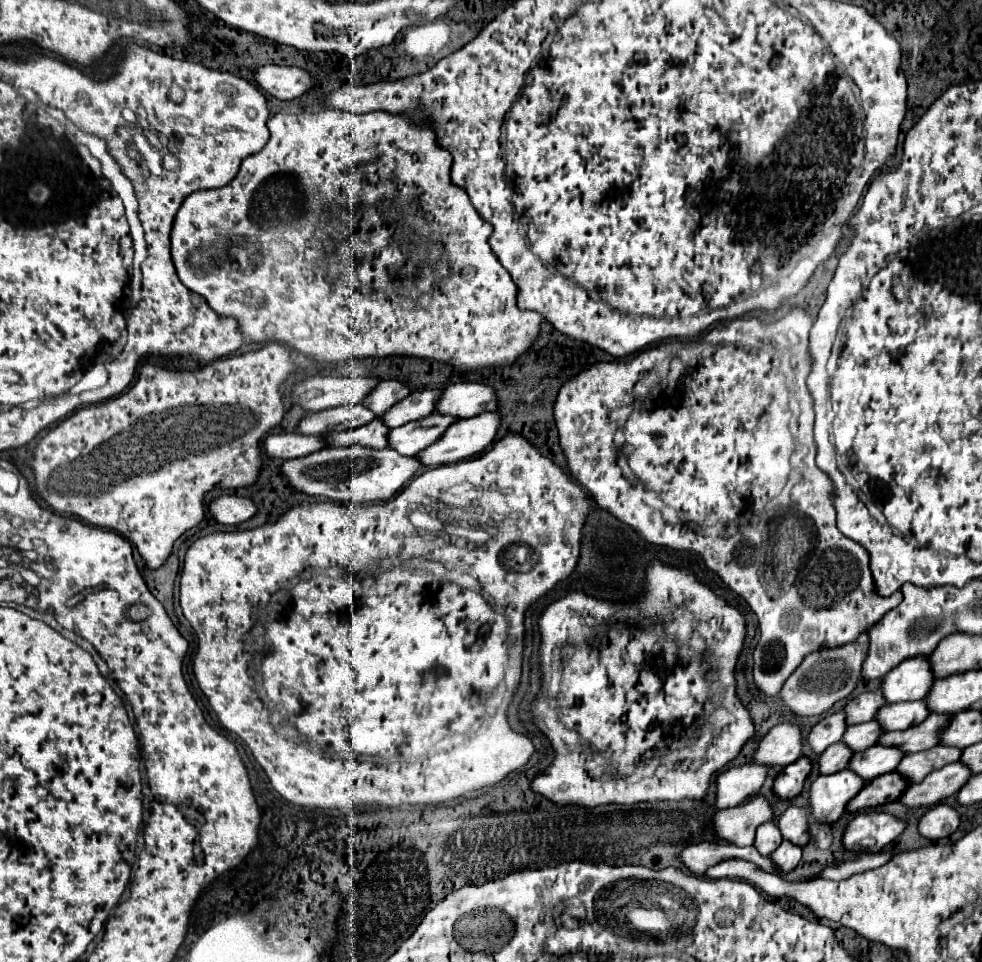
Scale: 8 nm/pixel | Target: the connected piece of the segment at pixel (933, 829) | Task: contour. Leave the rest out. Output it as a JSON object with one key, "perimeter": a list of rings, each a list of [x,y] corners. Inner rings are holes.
{"perimeter":[[[938,804],[930,808],[918,822],[918,832],[924,838],[938,840],[944,836],[950,836],[960,826],[960,814],[950,808],[948,804]]]}

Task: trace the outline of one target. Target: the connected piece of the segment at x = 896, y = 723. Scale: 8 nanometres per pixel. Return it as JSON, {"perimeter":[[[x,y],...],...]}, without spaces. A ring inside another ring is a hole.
{"perimeter":[[[922,700],[920,702],[896,702],[896,704],[886,704],[884,708],[880,708],[880,712],[876,714],[876,722],[884,728],[884,732],[906,730],[910,726],[920,724],[928,714],[930,712],[926,704],[922,704]]]}

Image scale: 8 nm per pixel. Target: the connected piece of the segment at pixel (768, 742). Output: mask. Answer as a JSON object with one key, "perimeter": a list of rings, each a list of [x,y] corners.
{"perimeter":[[[778,724],[758,742],[752,762],[784,768],[800,758],[800,750],[802,750],[800,728],[792,724]]]}

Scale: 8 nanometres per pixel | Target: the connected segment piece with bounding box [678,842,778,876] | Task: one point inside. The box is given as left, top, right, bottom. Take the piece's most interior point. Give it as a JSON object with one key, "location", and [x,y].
{"location":[696,858]}

